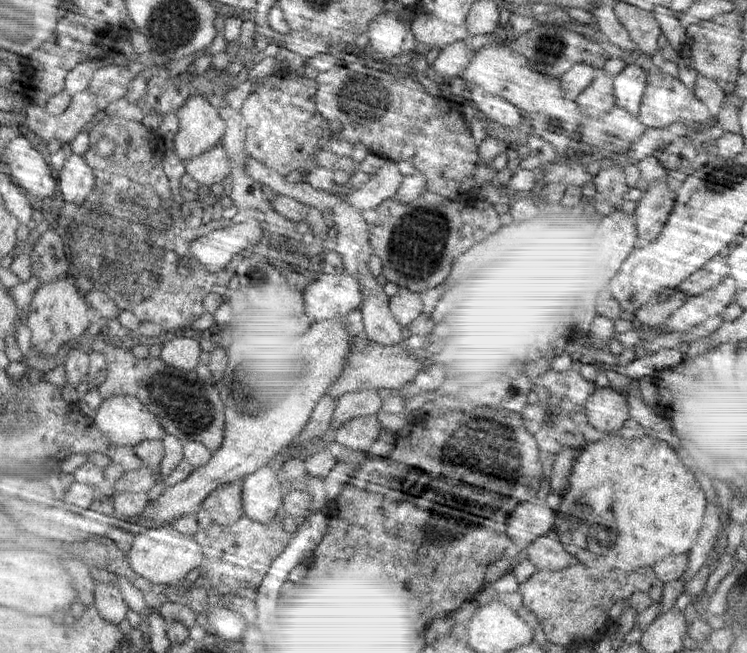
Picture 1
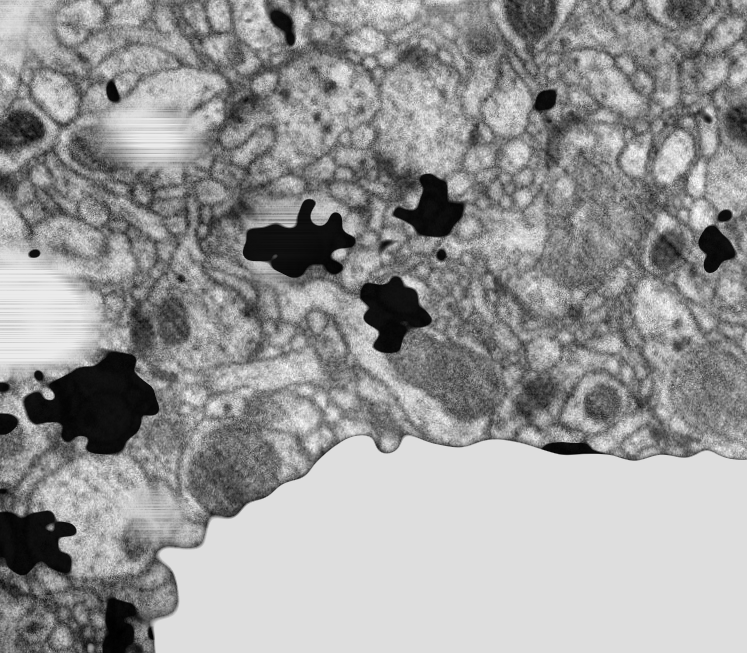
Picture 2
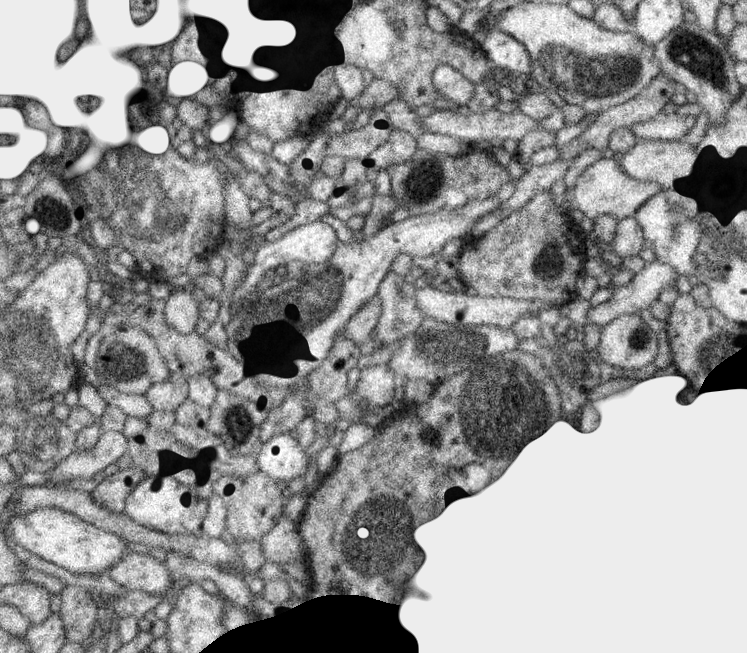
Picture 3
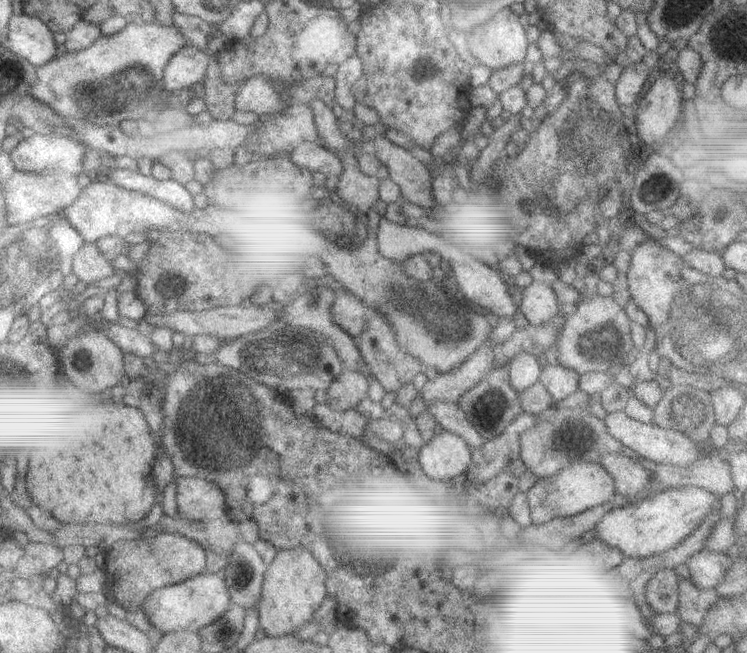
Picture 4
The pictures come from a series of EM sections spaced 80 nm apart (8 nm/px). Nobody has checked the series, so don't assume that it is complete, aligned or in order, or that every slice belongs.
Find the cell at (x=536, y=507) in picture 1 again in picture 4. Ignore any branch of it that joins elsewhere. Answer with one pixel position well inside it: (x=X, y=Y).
(x=200, y=501)

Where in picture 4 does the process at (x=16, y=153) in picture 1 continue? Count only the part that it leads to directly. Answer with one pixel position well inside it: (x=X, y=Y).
(x=657, y=111)

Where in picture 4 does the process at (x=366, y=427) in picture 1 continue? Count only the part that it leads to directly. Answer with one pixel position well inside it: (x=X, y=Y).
(x=349, y=389)

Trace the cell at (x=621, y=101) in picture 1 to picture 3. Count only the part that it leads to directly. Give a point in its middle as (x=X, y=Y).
(x=659, y=13)

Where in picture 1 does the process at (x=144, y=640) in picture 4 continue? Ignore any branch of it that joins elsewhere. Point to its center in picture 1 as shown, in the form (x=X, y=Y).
(x=664, y=637)

